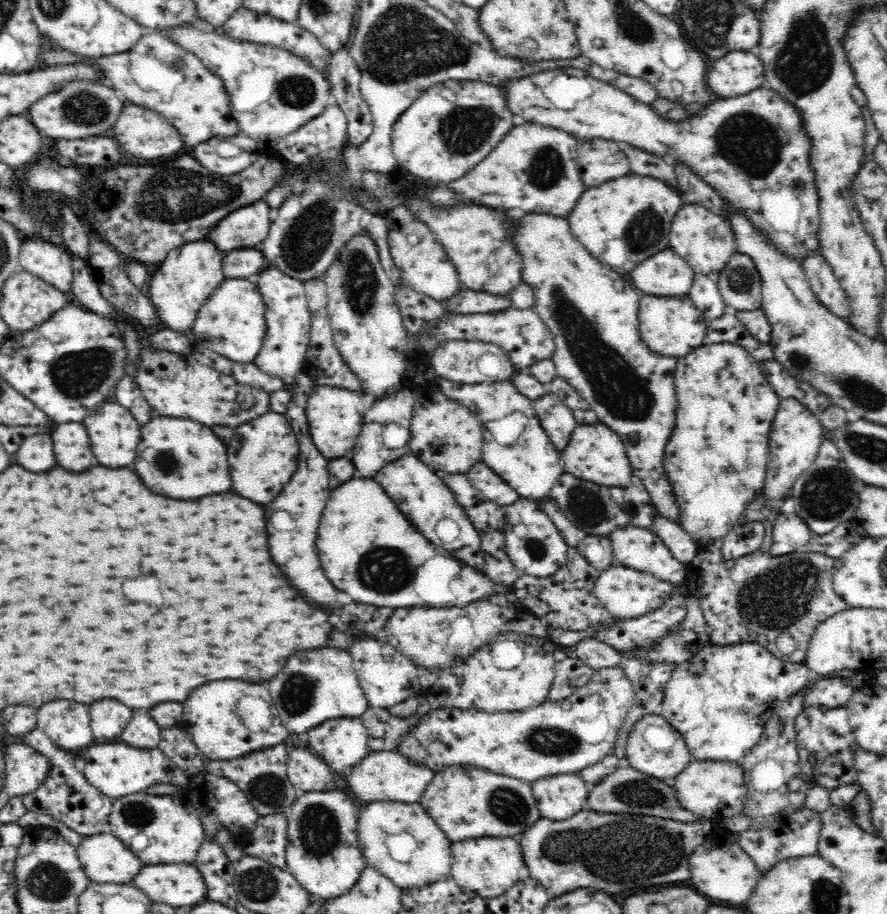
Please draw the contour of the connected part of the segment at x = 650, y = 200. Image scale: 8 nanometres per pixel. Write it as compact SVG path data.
M628 174L596 188L588 188L566 219L572 234L594 258L611 266L618 274L624 274L668 248L671 222L682 205L684 200L679 189L657 178Z

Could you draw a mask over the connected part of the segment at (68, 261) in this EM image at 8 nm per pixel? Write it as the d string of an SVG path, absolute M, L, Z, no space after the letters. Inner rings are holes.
M24 238L19 252L20 270L40 277L60 292L69 293L73 283L72 257L66 249L40 238Z

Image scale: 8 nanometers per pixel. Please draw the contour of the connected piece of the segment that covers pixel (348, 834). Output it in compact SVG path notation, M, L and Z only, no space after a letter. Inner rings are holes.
M340 790L330 792L299 793L296 801L283 813L287 819L286 870L310 893L316 897L338 898L346 894L358 882L366 866L357 837L358 806Z

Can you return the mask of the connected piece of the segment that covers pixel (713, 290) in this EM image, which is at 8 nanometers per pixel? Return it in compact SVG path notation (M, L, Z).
M694 274L694 282L688 296L698 311L702 312L705 321L721 318L725 314L726 304L715 278L710 275Z

